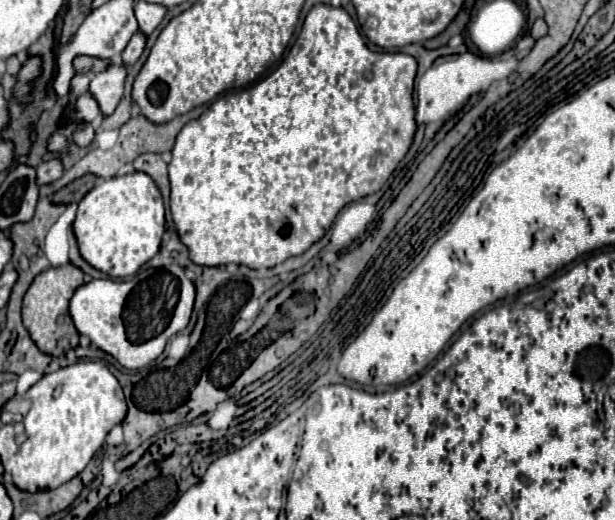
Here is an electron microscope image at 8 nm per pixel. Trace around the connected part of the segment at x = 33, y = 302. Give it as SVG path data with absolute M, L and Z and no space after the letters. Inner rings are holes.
M64 264L58 268L48 268L42 274L38 274L38 278L34 278L34 282L30 284L30 290L24 296L22 302L22 320L26 330L30 332L34 344L48 356L56 354L56 346L62 338L68 338L68 344L72 348L78 346L78 332L72 324L72 318L68 314L68 302L72 298L72 294L76 292L78 286L84 284L84 274L80 268L76 268L74 264Z

